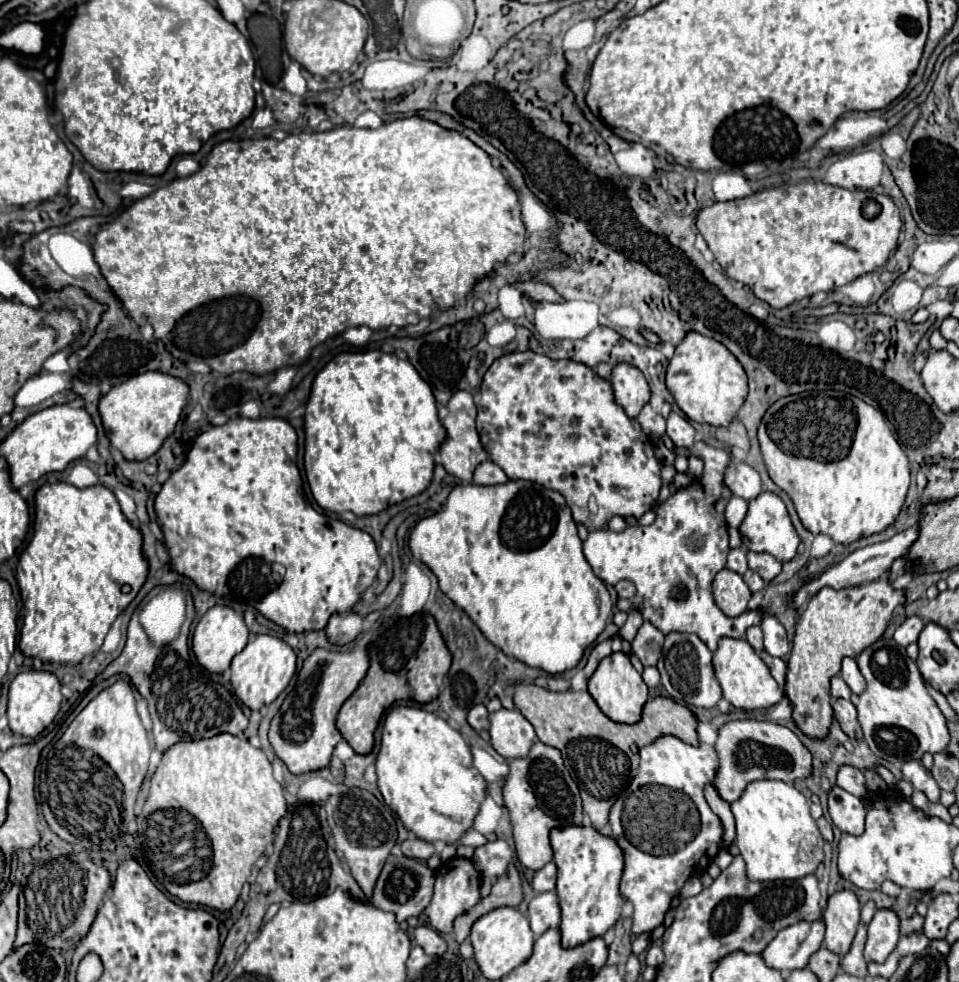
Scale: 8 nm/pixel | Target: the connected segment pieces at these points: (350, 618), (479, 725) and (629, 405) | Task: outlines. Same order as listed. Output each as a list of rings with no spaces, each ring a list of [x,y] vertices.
[[[349,611],[349,613],[331,615],[325,631],[329,641],[337,645],[345,645],[345,643],[351,643],[361,633],[361,629],[363,629],[363,615]]]
[[[475,705],[471,711],[469,711],[469,725],[475,729],[475,731],[483,731],[483,729],[489,729],[489,713],[487,713],[487,707],[485,705]]]
[[[617,363],[613,367],[611,387],[613,387],[613,401],[619,407],[623,407],[623,411],[629,417],[637,417],[639,411],[651,399],[651,391],[645,375],[629,363]]]

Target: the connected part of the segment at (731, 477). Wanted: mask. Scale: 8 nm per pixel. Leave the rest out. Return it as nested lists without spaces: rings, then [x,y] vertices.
[[[731,463],[725,473],[725,483],[733,491],[733,495],[743,497],[747,501],[755,499],[761,493],[761,477],[747,463]]]

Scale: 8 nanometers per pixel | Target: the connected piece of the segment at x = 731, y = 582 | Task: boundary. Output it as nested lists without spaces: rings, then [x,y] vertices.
[[[721,569],[713,581],[713,597],[715,597],[717,607],[725,615],[737,617],[743,611],[747,611],[751,591],[739,573],[729,571],[729,569]]]

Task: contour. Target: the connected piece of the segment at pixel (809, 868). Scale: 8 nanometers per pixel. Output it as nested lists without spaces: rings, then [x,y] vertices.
[[[769,779],[753,781],[753,783],[749,783],[749,785],[747,785],[747,789],[743,791],[743,795],[741,795],[737,801],[733,801],[733,803],[731,803],[731,809],[733,809],[734,818],[735,821],[737,821],[737,837],[735,837],[735,843],[737,843],[739,851],[741,851],[741,857],[745,859],[745,865],[747,865],[747,877],[749,877],[751,881],[801,879],[801,877],[805,877],[805,875],[815,873],[817,865],[823,861],[823,837],[821,837],[821,833],[819,833],[819,829],[817,829],[815,819],[813,819],[813,817],[811,817],[811,813],[809,813],[809,803],[807,803],[805,795],[803,795],[801,791],[797,791],[793,785],[787,785],[787,783],[783,783],[783,781],[769,781]]]

